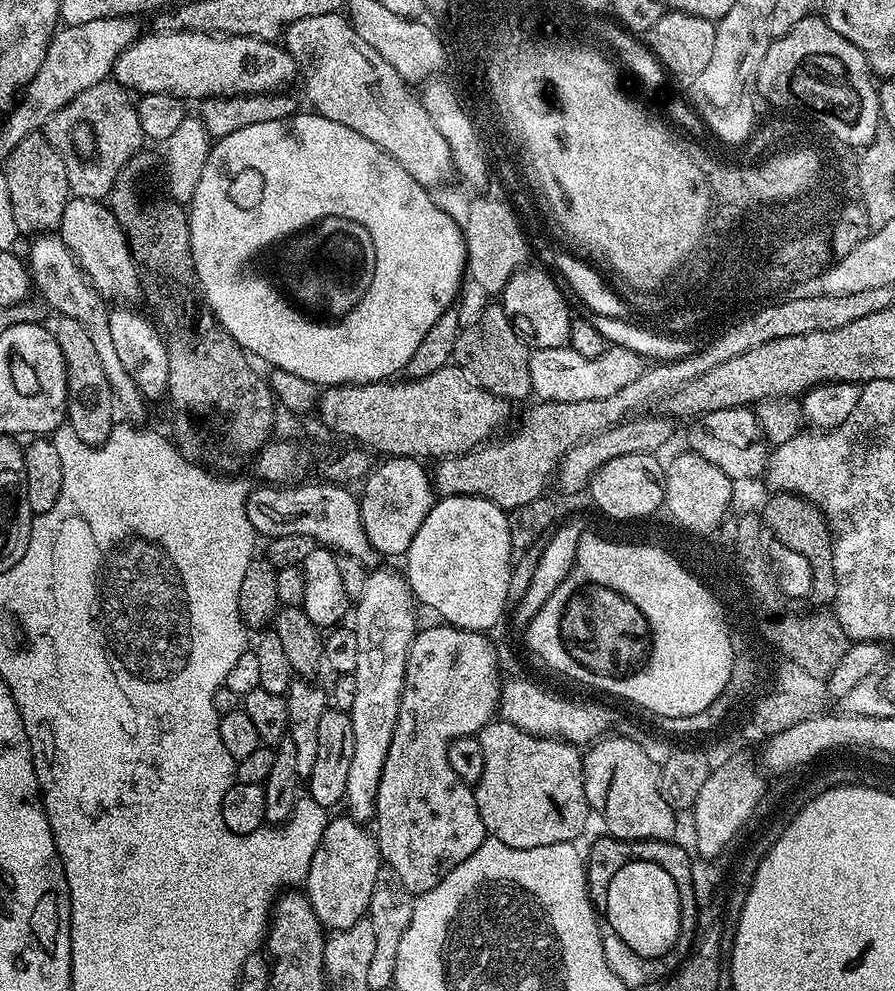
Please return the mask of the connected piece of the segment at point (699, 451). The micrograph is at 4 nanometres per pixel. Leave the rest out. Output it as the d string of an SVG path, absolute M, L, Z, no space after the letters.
M741 406L738 408L723 408L713 412L701 412L689 424L692 425L688 428L687 447L697 456L706 458L706 462L710 462L710 466L718 466L718 470L722 470L722 474L729 476L732 481L740 478L754 479L767 469L770 445L764 438L760 419L751 407Z

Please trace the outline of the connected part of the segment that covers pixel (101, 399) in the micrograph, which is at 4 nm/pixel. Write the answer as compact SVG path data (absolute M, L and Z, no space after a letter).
M60 316L57 319L54 335L58 346L62 350L62 356L68 367L68 414L66 423L87 444L101 444L114 427L112 412L114 413L114 401L110 382L106 382L106 373L102 371L102 362L98 359L94 347L94 341L90 334L86 334L86 326L82 322L74 322L74 318Z

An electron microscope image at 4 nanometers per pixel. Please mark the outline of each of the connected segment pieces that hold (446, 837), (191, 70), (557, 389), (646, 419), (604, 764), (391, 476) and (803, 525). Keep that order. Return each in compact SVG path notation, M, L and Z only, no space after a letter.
M436 622L433 628L421 627L412 639L406 658L406 674L402 698L398 706L398 722L390 750L386 750L386 766L378 782L374 835L380 847L381 861L398 873L406 890L414 894L434 890L454 866L462 866L486 839L482 814L478 814L475 791L454 774L448 748L462 736L476 736L497 715L500 706L502 671L500 656L492 645L491 635L456 628Z
M213 31L210 32L156 32L155 34L151 34L152 36L146 36L146 34L141 35L139 39L133 41L131 45L120 56L118 56L117 60L114 62L112 66L111 75L114 77L115 83L120 84L123 88L127 88L129 93L132 94L143 94L145 92L161 92L162 94L170 94L171 96L178 96L181 100L185 102L199 102L202 100L208 99L209 96L252 96L256 92L270 92L273 94L279 93L281 90L284 90L284 87L287 86L288 83L291 82L292 79L297 79L298 76L298 65L296 59L288 52L288 49L281 46L276 42L269 42L267 40L259 40L258 38L254 38L253 36L222 36Z
M567 346L562 348L538 348L529 355L531 395L537 396L537 401L543 402L590 402L605 400L618 390L630 386L646 371L646 361L643 356L634 354L625 348L609 346L598 358L582 358Z
M636 414L621 424L616 424L610 430L602 430L598 434L579 440L572 449L560 459L558 480L560 476L560 488L564 492L581 492L587 489L592 481L592 475L606 462L613 458L622 458L622 454L646 454L647 452L659 453L659 448L672 436L671 419L660 416L644 416L648 414Z
M606 735L583 753L584 787L595 790L604 811L603 831L620 840L672 840L677 813L662 798L658 764L640 752L635 743Z
M397 456L377 463L363 481L364 493L359 493L360 517L370 546L381 557L403 557L418 532L419 526L438 500L430 472L419 459Z
M788 492L773 493L763 510L763 523L771 530L776 541L789 553L802 554L810 566L810 594L815 605L833 603L837 594L834 574L831 532L823 516L804 497Z

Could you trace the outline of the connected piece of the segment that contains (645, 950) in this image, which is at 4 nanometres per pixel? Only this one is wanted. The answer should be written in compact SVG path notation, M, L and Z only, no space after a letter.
M635 860L622 866L622 870L610 878L610 886L606 890L606 906L602 912L608 915L611 935L622 939L626 946L630 946L642 958L665 956L678 938L678 886L674 886L674 878L670 878L670 874L666 874L666 870L654 862Z

